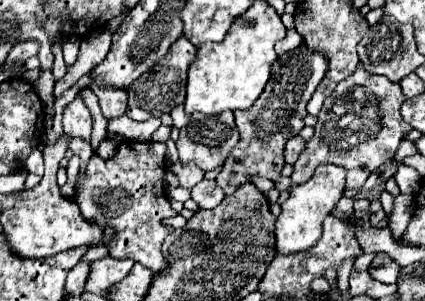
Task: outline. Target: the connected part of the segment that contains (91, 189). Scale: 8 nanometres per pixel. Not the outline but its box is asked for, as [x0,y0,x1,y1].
[72,139,178,271]

